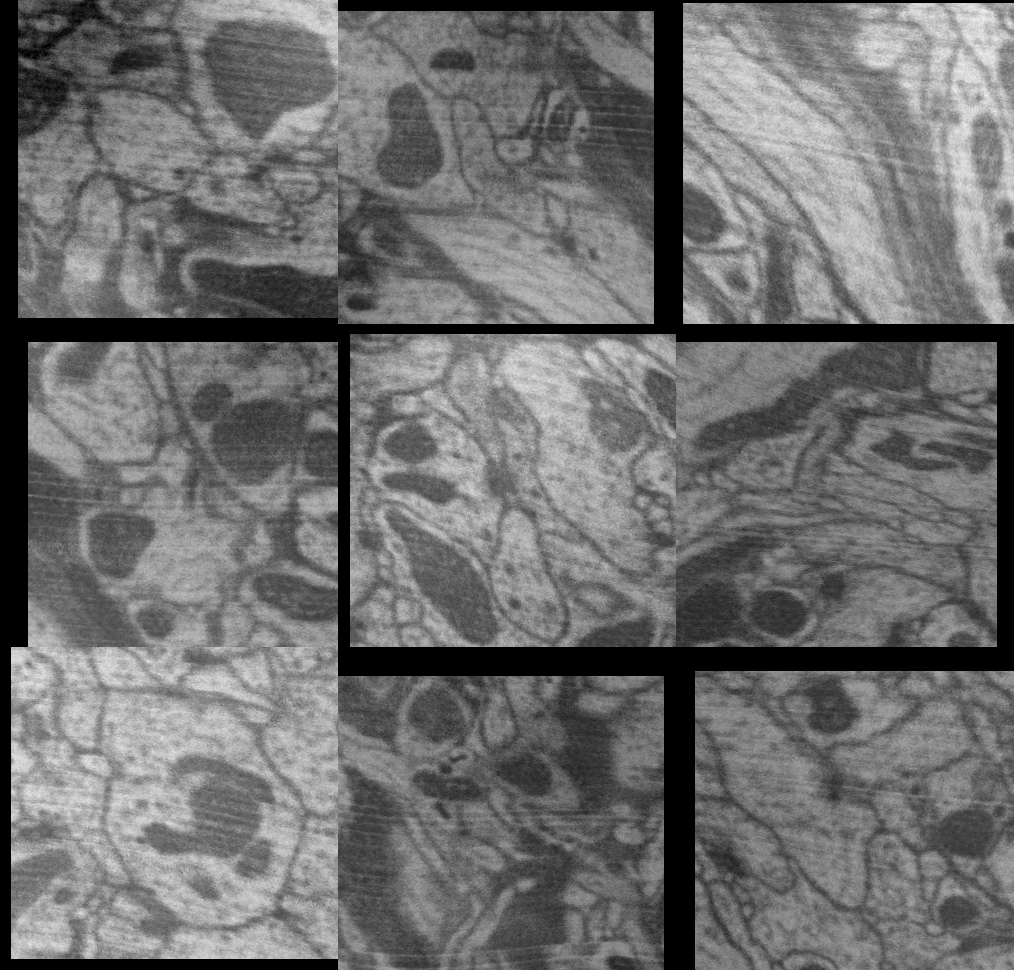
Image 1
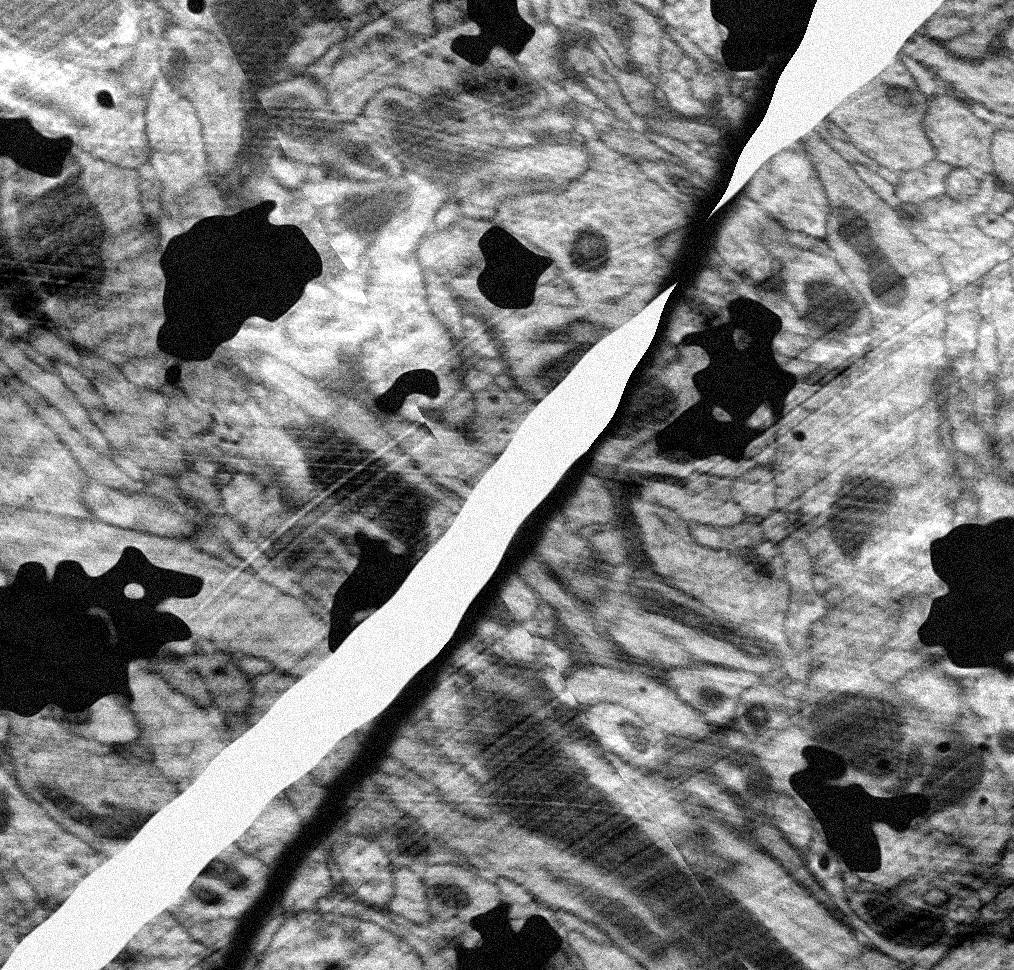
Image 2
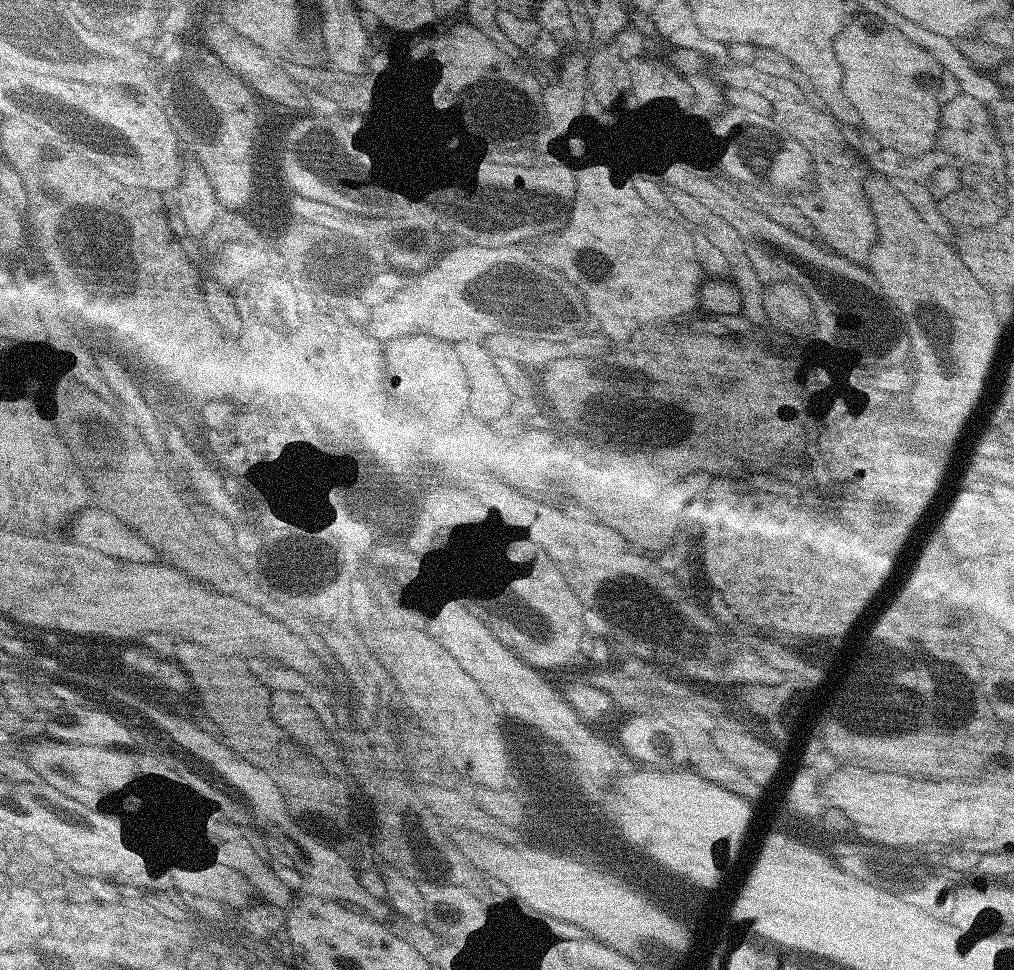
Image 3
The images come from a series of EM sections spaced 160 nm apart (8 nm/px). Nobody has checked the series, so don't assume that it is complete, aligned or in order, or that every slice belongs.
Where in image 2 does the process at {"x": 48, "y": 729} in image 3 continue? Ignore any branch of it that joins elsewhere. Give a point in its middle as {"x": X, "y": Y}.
{"x": 93, "y": 715}

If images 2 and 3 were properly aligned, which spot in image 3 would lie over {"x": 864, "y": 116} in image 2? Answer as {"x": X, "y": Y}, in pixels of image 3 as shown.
{"x": 886, "y": 109}

